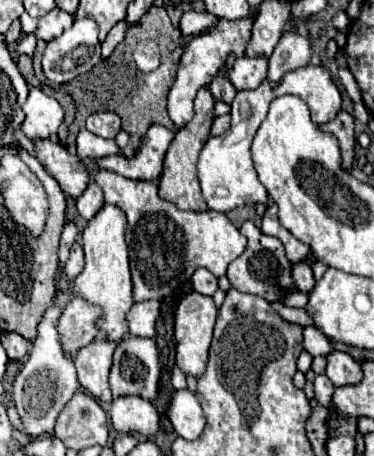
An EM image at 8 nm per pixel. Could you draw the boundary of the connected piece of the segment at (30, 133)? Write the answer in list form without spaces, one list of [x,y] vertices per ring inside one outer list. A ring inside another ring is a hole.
[[[35,87],[29,89],[25,115],[27,117],[21,125],[21,131],[33,141],[55,137],[57,127],[63,123],[63,107],[53,97]]]

